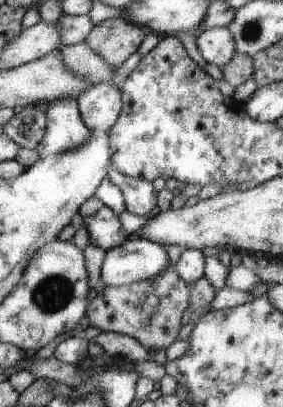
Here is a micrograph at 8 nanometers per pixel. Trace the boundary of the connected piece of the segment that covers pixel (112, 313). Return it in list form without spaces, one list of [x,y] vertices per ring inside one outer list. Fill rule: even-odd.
[[[173,267],[165,268],[149,279],[144,279],[130,284],[119,284],[118,286],[105,286],[103,293],[88,303],[86,316],[90,325],[96,326],[103,332],[119,332],[135,338],[143,347],[149,349],[166,350],[177,337],[181,329],[181,318],[187,307],[190,306],[190,287]]]

